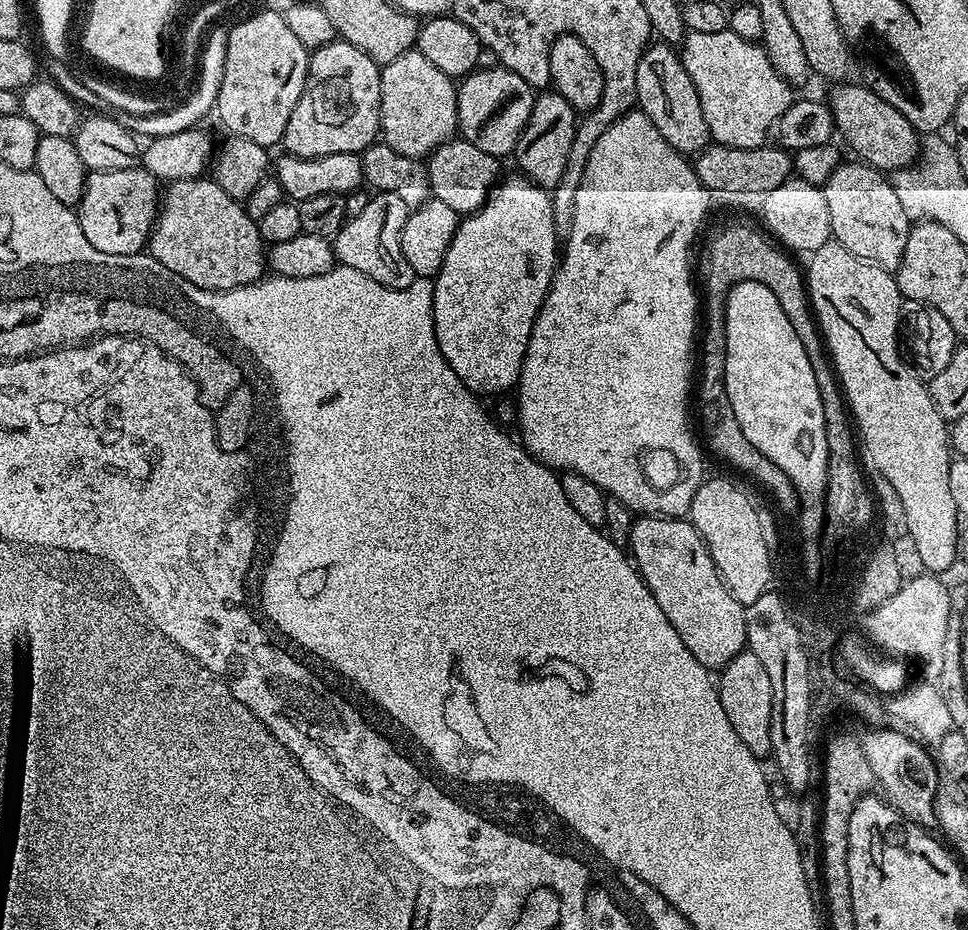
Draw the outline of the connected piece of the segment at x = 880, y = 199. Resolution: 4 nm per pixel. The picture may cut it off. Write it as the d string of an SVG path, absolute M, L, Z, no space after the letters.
M841 163L822 186L830 210L831 239L850 250L850 254L894 274L902 262L902 254L906 254L908 215L902 210L902 202L898 202L898 194L885 173L866 163L855 163Z

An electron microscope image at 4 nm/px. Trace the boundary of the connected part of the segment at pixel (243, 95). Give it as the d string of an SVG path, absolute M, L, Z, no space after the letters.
M272 11L248 16L228 28L226 66L214 109L225 133L258 142L267 149L283 141L286 122L290 122L290 114L294 114L294 106L304 93L310 55L286 26L283 15Z

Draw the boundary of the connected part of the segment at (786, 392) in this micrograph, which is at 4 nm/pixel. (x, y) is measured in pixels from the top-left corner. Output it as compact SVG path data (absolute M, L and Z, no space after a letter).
M739 280L734 284L732 289L728 291L727 296L724 297L724 337L726 338L725 397L734 410L734 416L738 420L738 425L742 428L742 433L746 434L747 441L754 446L754 449L758 450L758 454L762 454L770 462L774 462L774 466L778 466L778 470L782 470L788 481L796 488L799 503L802 505L798 512L798 526L808 528L808 532L815 531L817 525L823 528L825 515L821 500L827 486L828 446L822 394L818 394L817 379L814 378L814 371L811 370L810 360L806 358L806 350L802 346L801 339L798 338L794 326L790 326L790 318L786 314L786 310L782 310L778 298L774 298L774 290L767 288L760 280Z

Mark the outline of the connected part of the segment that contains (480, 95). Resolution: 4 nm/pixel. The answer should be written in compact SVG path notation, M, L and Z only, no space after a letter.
M499 66L492 69L481 68L463 77L456 89L456 101L459 135L478 146L478 150L486 150L486 154L504 158L507 152L508 155L515 153L516 144L530 118L536 96L533 87L518 78L518 74Z

